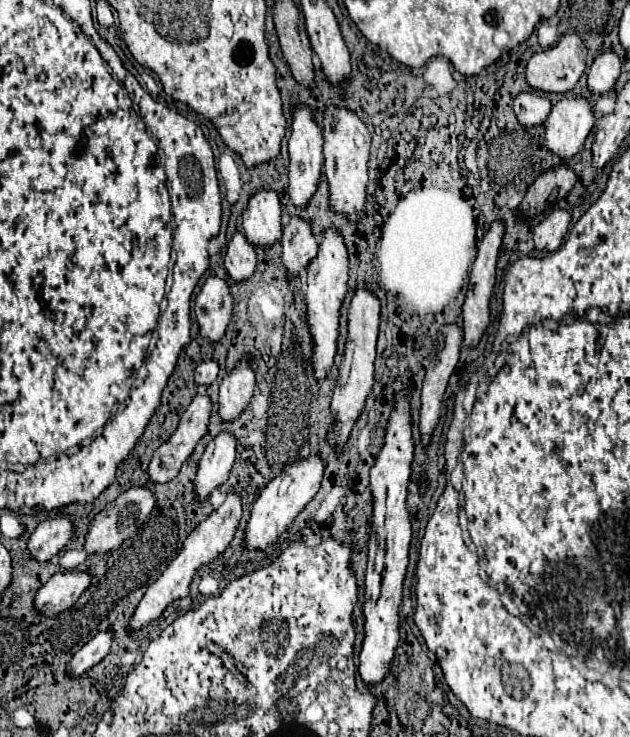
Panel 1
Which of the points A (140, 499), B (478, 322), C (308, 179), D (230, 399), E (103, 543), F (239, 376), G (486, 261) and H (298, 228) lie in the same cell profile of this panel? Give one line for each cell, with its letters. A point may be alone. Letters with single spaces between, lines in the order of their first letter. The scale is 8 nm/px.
A E
B G
C
D F
H

